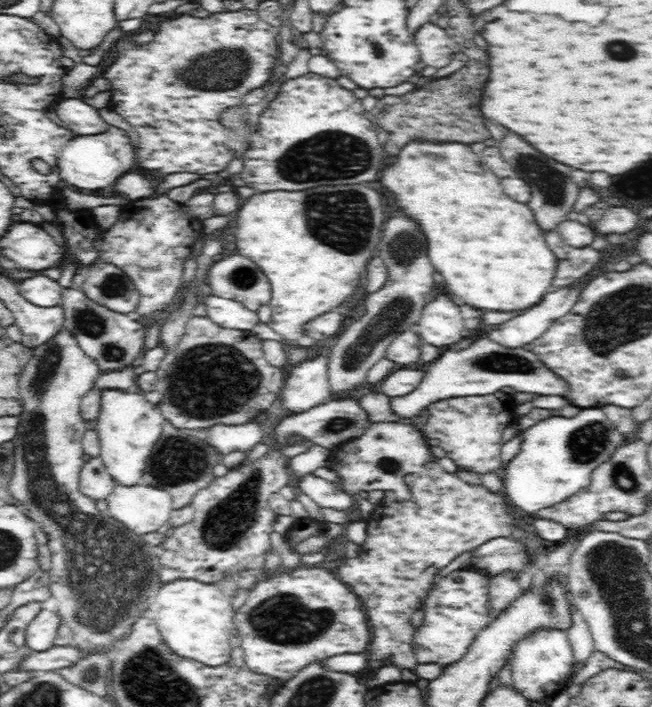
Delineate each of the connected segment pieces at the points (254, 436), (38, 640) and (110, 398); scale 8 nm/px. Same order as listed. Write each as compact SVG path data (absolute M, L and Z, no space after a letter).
M256 422L240 424L240 426L212 426L206 430L206 439L223 455L236 450L248 452L255 444L260 443L262 428Z
M40 609L38 614L28 623L26 646L36 652L44 652L52 648L53 640L62 622L59 613Z
M104 390L102 404L94 430L100 443L99 459L107 469L107 475L118 486L142 484L147 458L160 438L162 425L166 422L159 405L150 403L141 394L119 390Z

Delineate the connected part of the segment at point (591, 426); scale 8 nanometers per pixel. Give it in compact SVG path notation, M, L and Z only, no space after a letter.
M580 409L578 416L574 418L562 418L562 415L553 416L538 422L536 426L531 426L521 435L521 445L519 451L506 461L504 470L501 471L503 484L502 492L506 492L510 505L524 510L524 512L537 513L539 510L550 508L554 505L567 501L571 496L575 496L584 488L590 486L592 473L600 464L604 464L620 442L624 442L624 437L613 433L608 424L609 420L601 409Z

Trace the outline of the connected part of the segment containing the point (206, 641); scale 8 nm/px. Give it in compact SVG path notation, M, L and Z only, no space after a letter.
M172 580L163 584L154 594L150 610L146 608L146 616L152 618L157 629L164 639L165 645L176 654L177 657L193 660L201 665L216 668L230 660L230 638L234 629L234 608L230 603L230 596L222 592L218 584L204 584L195 580Z

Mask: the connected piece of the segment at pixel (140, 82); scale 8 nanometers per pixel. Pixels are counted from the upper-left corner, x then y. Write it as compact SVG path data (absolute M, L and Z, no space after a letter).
M243 8L235 11L224 10L202 18L191 14L171 14L160 20L158 31L155 33L153 41L140 46L132 44L133 37L126 34L113 44L114 60L101 74L110 82L110 92L112 92L106 108L122 116L124 122L130 124L132 130L136 130L138 144L134 148L136 152L133 153L136 156L136 166L140 166L142 170L156 172L156 174L174 174L174 172L206 174L206 172L224 170L236 150L226 146L226 138L230 134L228 134L228 128L220 122L220 116L234 106L243 105L245 94L250 93L251 90L263 88L272 79L272 66L278 54L277 28L266 24L258 14L258 10Z

